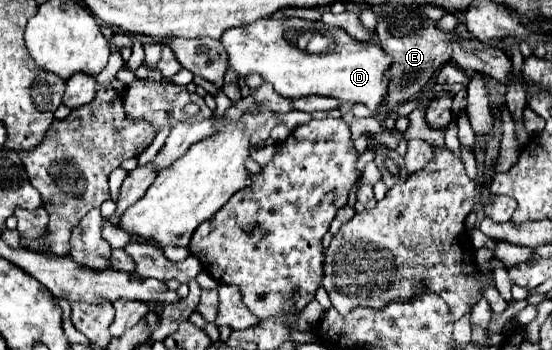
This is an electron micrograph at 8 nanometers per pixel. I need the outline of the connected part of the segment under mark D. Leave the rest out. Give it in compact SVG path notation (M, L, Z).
M261 18L253 24L227 30L221 36L223 48L229 54L229 68L239 76L259 72L277 94L285 98L301 96L329 96L341 102L365 104L375 112L387 98L389 78L385 70L391 66L391 58L381 46L373 42L355 42L339 26L323 26L323 22L299 20L299 18Z

